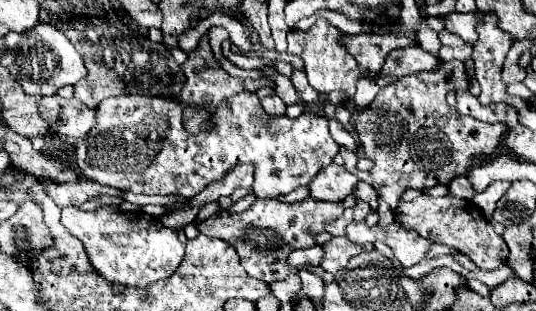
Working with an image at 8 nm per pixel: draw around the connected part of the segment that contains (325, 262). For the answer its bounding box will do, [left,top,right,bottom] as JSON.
[322,237,373,273]

